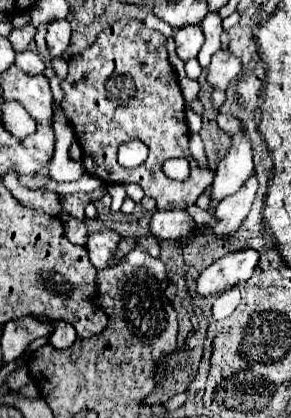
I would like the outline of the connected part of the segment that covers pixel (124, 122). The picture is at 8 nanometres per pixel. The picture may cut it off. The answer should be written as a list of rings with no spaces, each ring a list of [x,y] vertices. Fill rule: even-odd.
[[[121,18],[113,22],[97,36],[95,44],[85,48],[81,56],[75,58],[75,62],[69,62],[69,74],[61,82],[61,88],[63,88],[63,102],[61,102],[63,112],[73,126],[75,140],[83,148],[83,166],[91,176],[103,180],[105,184],[137,182],[143,186],[147,196],[155,198],[159,210],[183,210],[195,204],[197,196],[203,194],[207,186],[211,186],[213,172],[201,170],[189,152],[189,128],[185,122],[185,104],[181,98],[177,74],[173,72],[173,66],[167,60],[165,36],[161,32],[145,28],[143,22],[139,20]],[[127,140],[147,140],[149,146],[147,162],[131,170],[123,168],[117,162],[117,148]],[[177,156],[187,158],[191,166],[191,174],[185,182],[173,182],[161,172],[161,164],[167,158],[177,158]]]

